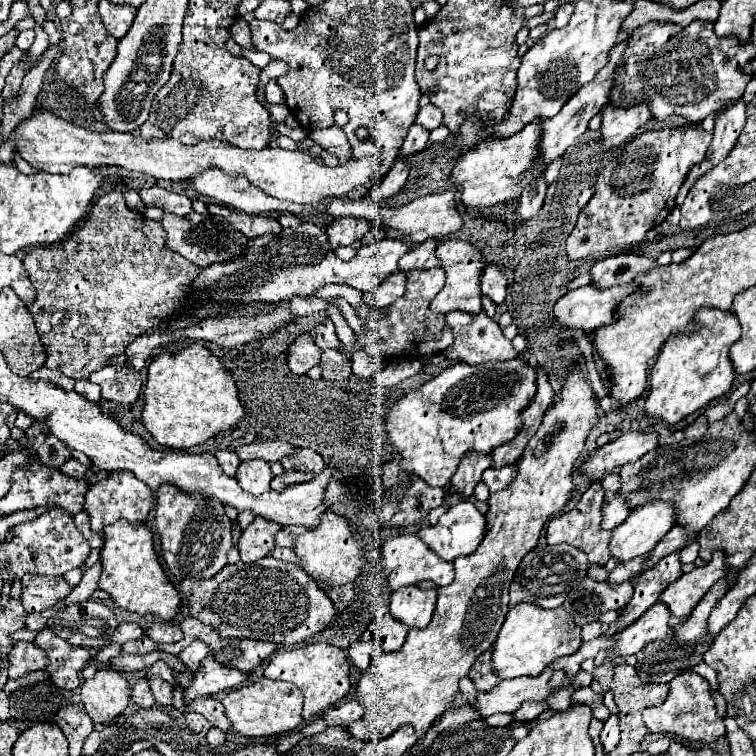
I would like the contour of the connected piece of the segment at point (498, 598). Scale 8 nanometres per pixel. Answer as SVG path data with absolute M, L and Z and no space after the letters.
M572 368L566 376L566 386L562 388L560 402L552 404L548 408L548 412L542 420L542 426L532 436L532 440L526 446L524 456L516 464L518 478L508 488L490 494L490 500L488 500L490 510L486 514L488 532L486 532L484 540L480 542L476 552L472 552L470 556L454 560L454 570L456 570L454 582L446 588L438 588L438 602L436 602L432 622L422 630L420 628L408 630L408 638L406 638L404 646L398 650L400 654L380 652L378 656L372 658L372 664L368 666L368 670L362 672L356 698L358 698L358 702L362 702L362 706L366 706L366 714L358 722L352 722L348 726L348 734L352 738L378 742L378 740L388 738L400 726L406 726L406 724L416 730L418 738L424 738L428 728L438 720L438 716L452 706L454 696L458 694L460 678L468 676L476 658L494 644L498 630L504 624L504 618L508 614L508 588L510 588L510 582L514 578L514 572L516 572L522 556L528 554L538 544L544 524L550 518L558 516L564 510L566 502L572 498L570 492L574 488L574 484L572 484L574 462L578 460L578 456L584 448L588 430L592 428L592 424L598 422L596 410L598 410L598 402L594 400L580 370Z

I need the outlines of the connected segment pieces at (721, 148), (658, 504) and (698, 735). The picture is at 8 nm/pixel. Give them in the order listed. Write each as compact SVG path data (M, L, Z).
M738 100L730 108L716 114L714 138L712 138L712 144L708 146L706 160L702 164L696 164L690 170L690 174L688 174L686 182L682 184L680 194L676 198L676 206L682 206L682 202L686 198L686 192L690 192L696 178L702 178L708 170L718 166L718 162L722 162L730 154L730 150L734 148L734 144L736 144L736 140L738 140L738 136L744 128L744 124L746 124L746 104L742 100Z
M656 500L632 510L628 520L612 532L612 556L620 558L620 562L628 562L648 554L676 526L676 522L678 514L672 502Z
M684 672L676 676L670 682L670 692L668 692L666 702L660 706L646 708L642 712L642 720L650 732L660 732L660 734L670 732L670 734L678 734L690 742L700 742L700 744L712 744L720 736L726 734L724 718L720 718L716 712L708 682L694 672Z

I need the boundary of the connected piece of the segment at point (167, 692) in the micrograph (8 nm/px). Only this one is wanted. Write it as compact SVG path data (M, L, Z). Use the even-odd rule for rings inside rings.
M152 676L152 678L148 678L148 684L150 684L150 690L158 704L162 704L162 706L172 704L172 688L168 682L164 682L160 676Z

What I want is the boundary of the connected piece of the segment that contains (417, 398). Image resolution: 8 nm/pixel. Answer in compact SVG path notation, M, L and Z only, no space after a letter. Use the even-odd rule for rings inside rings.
M514 358L510 362L488 362L482 366L466 366L464 362L458 362L418 390L408 392L390 408L386 422L388 438L398 448L404 470L418 474L430 486L446 486L464 454L490 454L494 448L502 446L502 442L510 442L518 434L518 430L522 428L520 414L524 406L534 400L534 394L536 370L528 364L528 360Z

